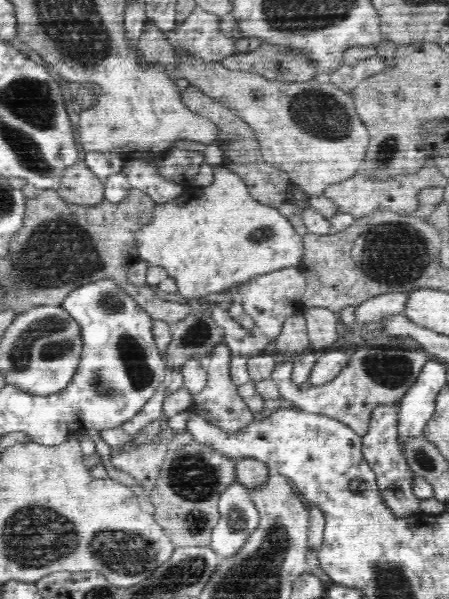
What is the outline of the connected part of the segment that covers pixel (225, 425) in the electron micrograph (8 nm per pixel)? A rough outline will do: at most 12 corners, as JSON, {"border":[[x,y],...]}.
{"border":[[216,344],[207,382],[193,396],[195,415],[234,435],[254,412],[230,378],[232,353]]}

